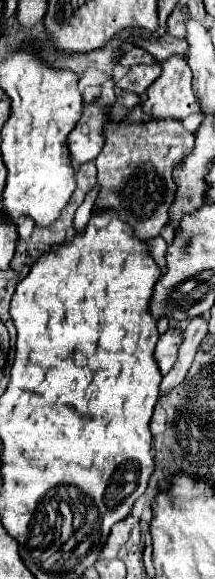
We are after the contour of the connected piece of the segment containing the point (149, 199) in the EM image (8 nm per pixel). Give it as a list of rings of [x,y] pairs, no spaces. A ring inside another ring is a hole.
[[[163,119],[163,121],[153,121],[153,123],[147,121],[147,123],[133,123],[133,125],[123,121],[109,123],[105,127],[105,147],[95,159],[97,171],[99,171],[97,181],[101,185],[95,207],[117,209],[121,219],[135,229],[139,239],[145,239],[145,241],[155,239],[161,233],[163,225],[167,223],[167,211],[169,211],[169,205],[173,203],[173,193],[175,193],[175,183],[171,179],[173,165],[185,157],[189,147],[193,147],[193,133],[187,131],[181,125],[181,121]]]

